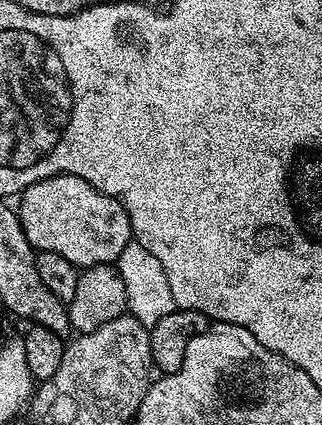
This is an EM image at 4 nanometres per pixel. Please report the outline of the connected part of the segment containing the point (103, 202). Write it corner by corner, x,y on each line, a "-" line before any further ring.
57,174
32,184
22,191
17,199
16,213
24,228
24,236
28,236
35,251
60,252
60,256
64,256
64,260
72,260
72,264
79,268
99,266
105,262
117,263
125,246
132,241
130,217
126,209
112,196
108,196
97,190
92,184
88,184
88,180
80,180
80,176

